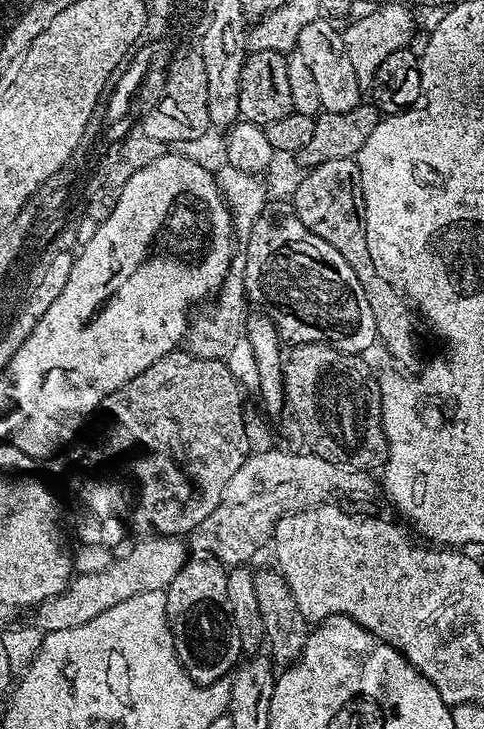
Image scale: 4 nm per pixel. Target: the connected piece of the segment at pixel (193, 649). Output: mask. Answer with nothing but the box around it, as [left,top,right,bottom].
[166,551,242,684]

